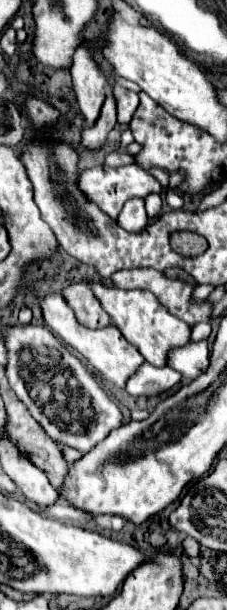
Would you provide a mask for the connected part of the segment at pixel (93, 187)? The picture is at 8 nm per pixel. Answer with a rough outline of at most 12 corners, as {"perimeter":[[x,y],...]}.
{"perimeter":[[90,167],[82,191],[116,219],[130,197],[160,193],[146,169]]}

